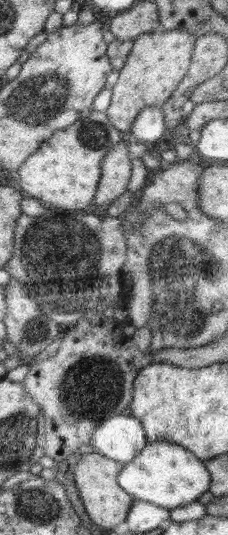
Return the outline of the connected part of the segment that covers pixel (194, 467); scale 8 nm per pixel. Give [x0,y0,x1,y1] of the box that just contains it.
[117,441,210,510]

